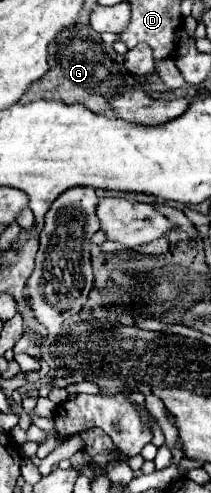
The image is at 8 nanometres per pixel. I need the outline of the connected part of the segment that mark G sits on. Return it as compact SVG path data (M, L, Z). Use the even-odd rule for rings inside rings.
M68 28L60 32L52 48L48 48L48 74L36 80L18 102L26 104L44 98L64 104L82 104L88 106L94 114L102 114L106 118L120 116L126 122L136 122L144 126L166 124L188 110L190 102L186 98L154 98L152 94L144 92L144 88L138 82L134 86L134 76L124 74L122 58L116 56L116 52L106 44L100 44L94 50L94 38L100 38L100 34L92 28Z

